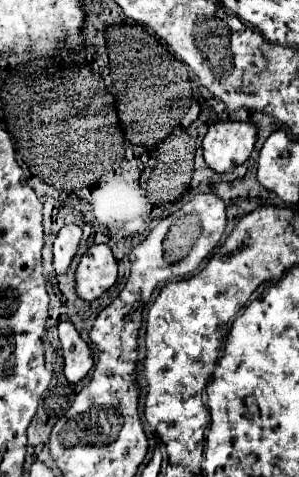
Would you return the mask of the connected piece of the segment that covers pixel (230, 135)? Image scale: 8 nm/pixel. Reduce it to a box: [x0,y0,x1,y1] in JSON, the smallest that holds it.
[203,121,257,173]

